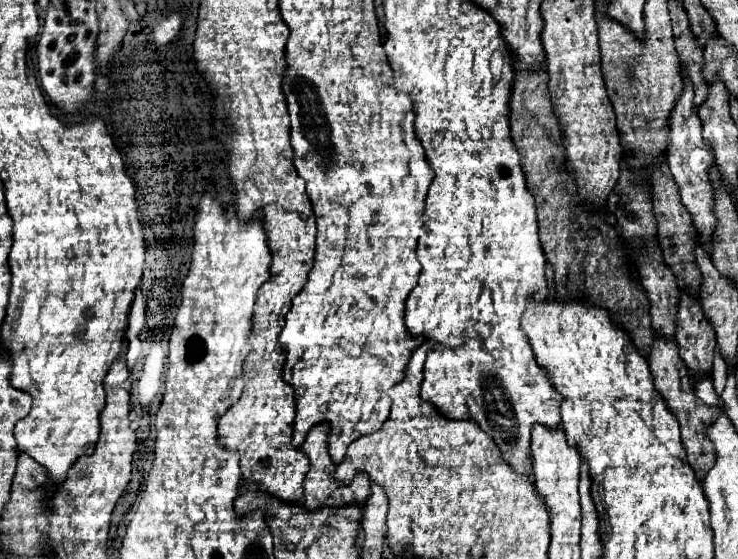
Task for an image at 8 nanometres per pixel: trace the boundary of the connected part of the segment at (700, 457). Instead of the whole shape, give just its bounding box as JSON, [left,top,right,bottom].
[649,337,715,481]

